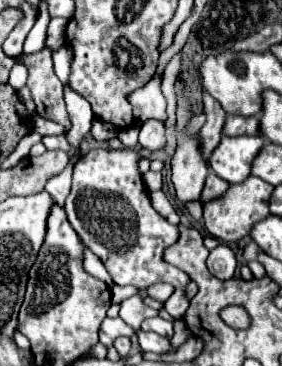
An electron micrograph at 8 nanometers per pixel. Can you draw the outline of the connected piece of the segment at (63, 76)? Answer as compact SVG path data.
M62 46L60 50L56 50L52 54L54 58L54 72L56 76L66 84L68 82L68 76L70 76L70 62L72 62L72 52L68 46Z

